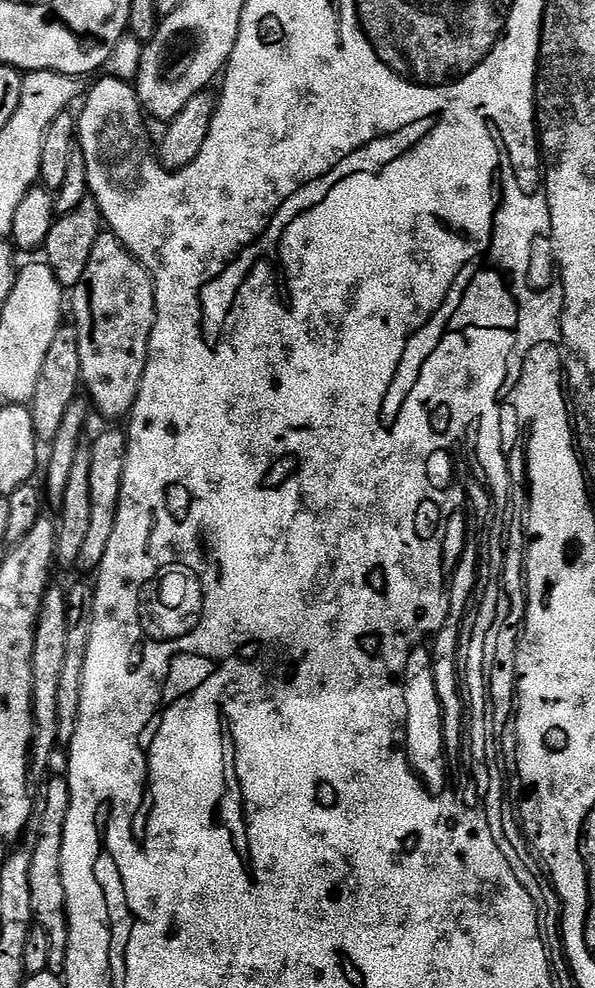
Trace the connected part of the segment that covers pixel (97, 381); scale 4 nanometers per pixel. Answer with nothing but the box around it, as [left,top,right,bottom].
[70,231,156,422]

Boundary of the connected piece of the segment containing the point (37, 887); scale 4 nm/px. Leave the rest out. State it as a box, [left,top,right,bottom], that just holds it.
[30,775,70,961]

